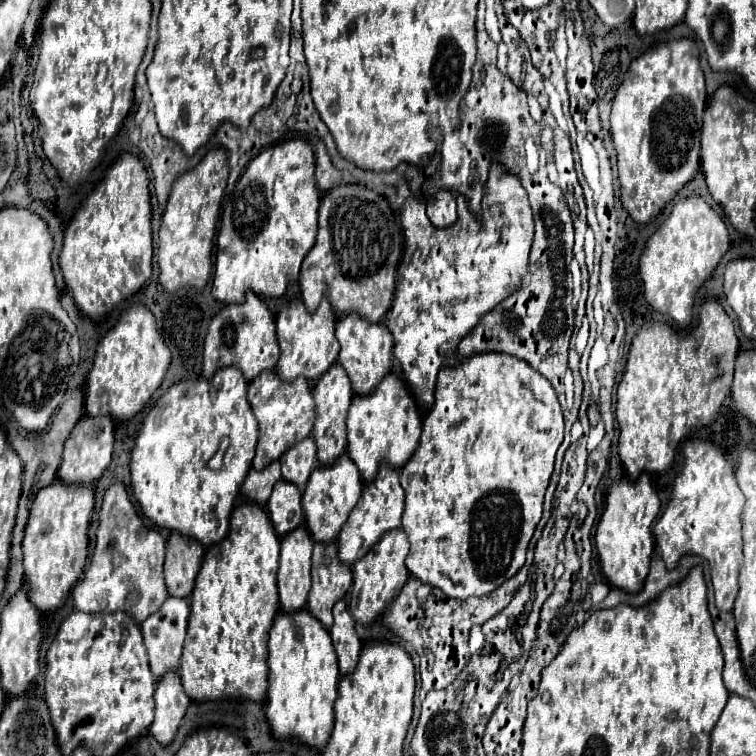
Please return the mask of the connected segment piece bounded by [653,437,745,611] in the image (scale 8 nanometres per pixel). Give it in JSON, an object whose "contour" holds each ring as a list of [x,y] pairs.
{"contour":[[[689,439],[683,443],[677,473],[671,485],[667,509],[653,527],[655,543],[669,567],[675,567],[683,553],[695,553],[709,561],[719,609],[731,611],[737,595],[739,569],[743,563],[741,513],[745,507],[743,491],[739,489],[733,465],[723,457],[721,449],[705,439]]]}

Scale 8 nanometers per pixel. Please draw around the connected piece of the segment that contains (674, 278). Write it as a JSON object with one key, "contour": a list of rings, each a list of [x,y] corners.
{"contour":[[[697,193],[677,199],[673,211],[647,239],[643,255],[639,259],[639,273],[645,283],[647,303],[661,313],[669,313],[679,325],[687,325],[693,315],[691,307],[697,289],[719,265],[727,249],[727,227],[723,219],[705,203],[705,199]]]}

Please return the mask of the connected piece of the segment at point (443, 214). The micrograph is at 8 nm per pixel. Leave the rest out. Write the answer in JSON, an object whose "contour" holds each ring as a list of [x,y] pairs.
{"contour":[[[441,189],[437,191],[429,203],[433,203],[431,207],[427,207],[427,217],[433,225],[437,227],[447,227],[447,225],[453,225],[455,223],[455,217],[457,217],[457,211],[455,211],[455,195],[447,189]]]}

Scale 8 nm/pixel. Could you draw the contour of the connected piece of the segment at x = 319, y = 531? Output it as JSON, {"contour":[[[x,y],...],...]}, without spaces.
{"contour":[[[347,453],[339,455],[335,459],[335,463],[331,463],[331,465],[319,465],[315,469],[315,473],[311,473],[305,493],[303,493],[303,513],[305,513],[307,527],[311,529],[311,535],[317,541],[335,541],[337,539],[343,523],[347,521],[351,509],[355,507],[355,503],[361,497],[361,489],[363,489],[361,473]]]}

